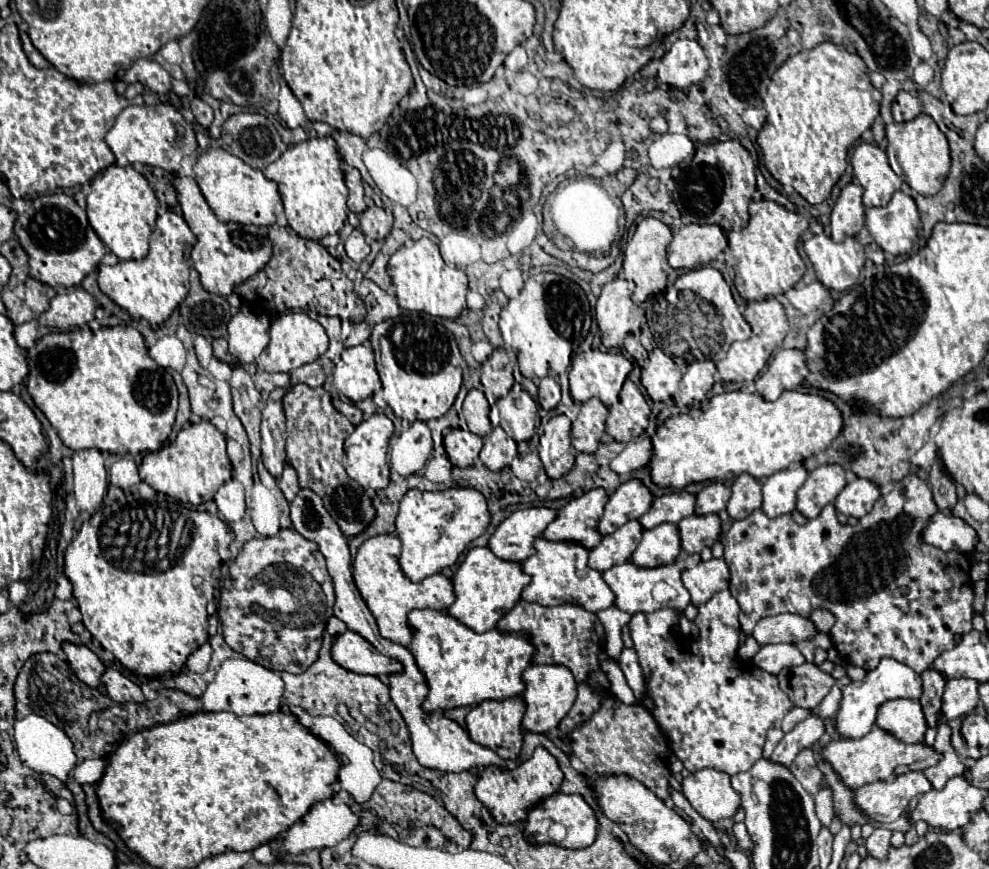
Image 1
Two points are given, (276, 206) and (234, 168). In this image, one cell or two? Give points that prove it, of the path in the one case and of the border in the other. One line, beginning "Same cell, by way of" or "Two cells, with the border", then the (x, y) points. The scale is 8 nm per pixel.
Same cell, by way of (256, 177)

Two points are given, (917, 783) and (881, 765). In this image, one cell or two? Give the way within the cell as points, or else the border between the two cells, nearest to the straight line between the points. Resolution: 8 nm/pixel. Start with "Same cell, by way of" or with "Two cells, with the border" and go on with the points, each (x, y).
Two cells, with the border (853, 790), (876, 781), (890, 782), (896, 779), (898, 775), (903, 775), (910, 771), (922, 772)

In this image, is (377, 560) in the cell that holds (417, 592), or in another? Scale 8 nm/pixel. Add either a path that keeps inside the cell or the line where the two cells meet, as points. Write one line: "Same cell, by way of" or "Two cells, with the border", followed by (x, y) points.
Same cell, by way of (395, 593), (381, 580)

